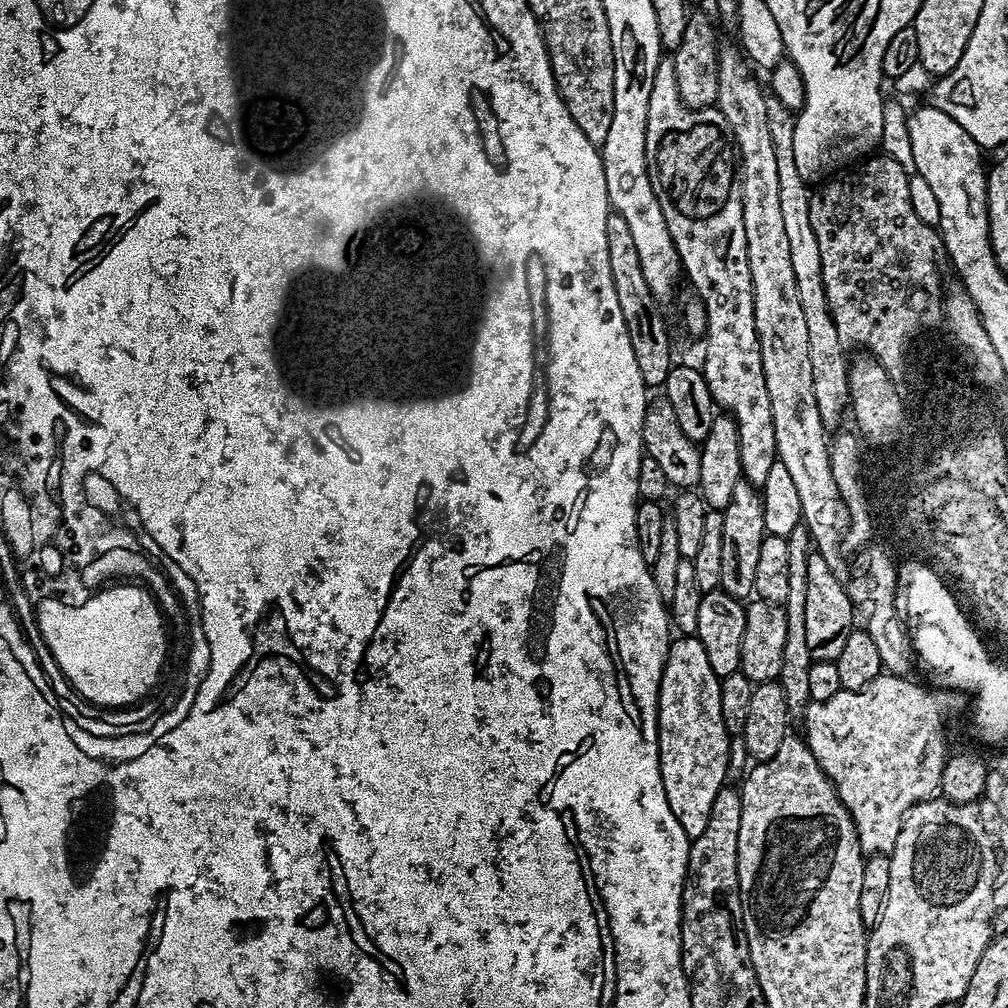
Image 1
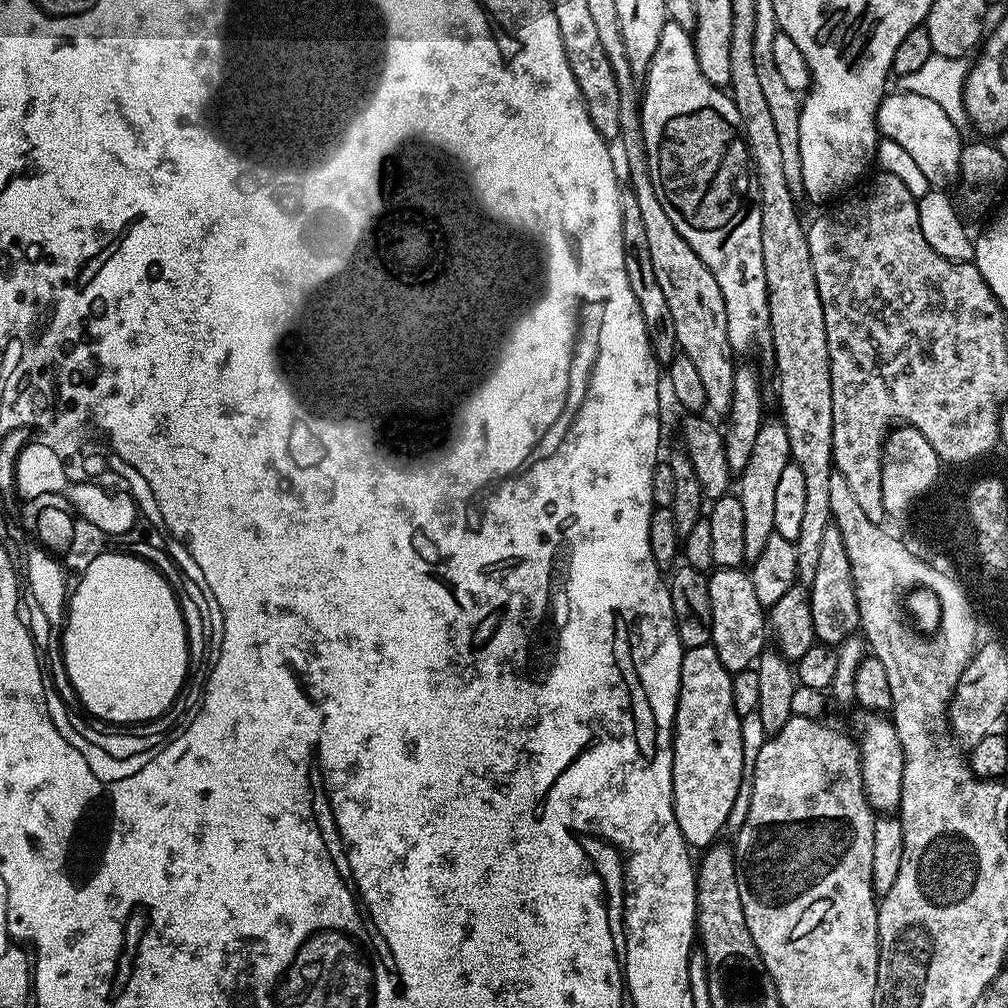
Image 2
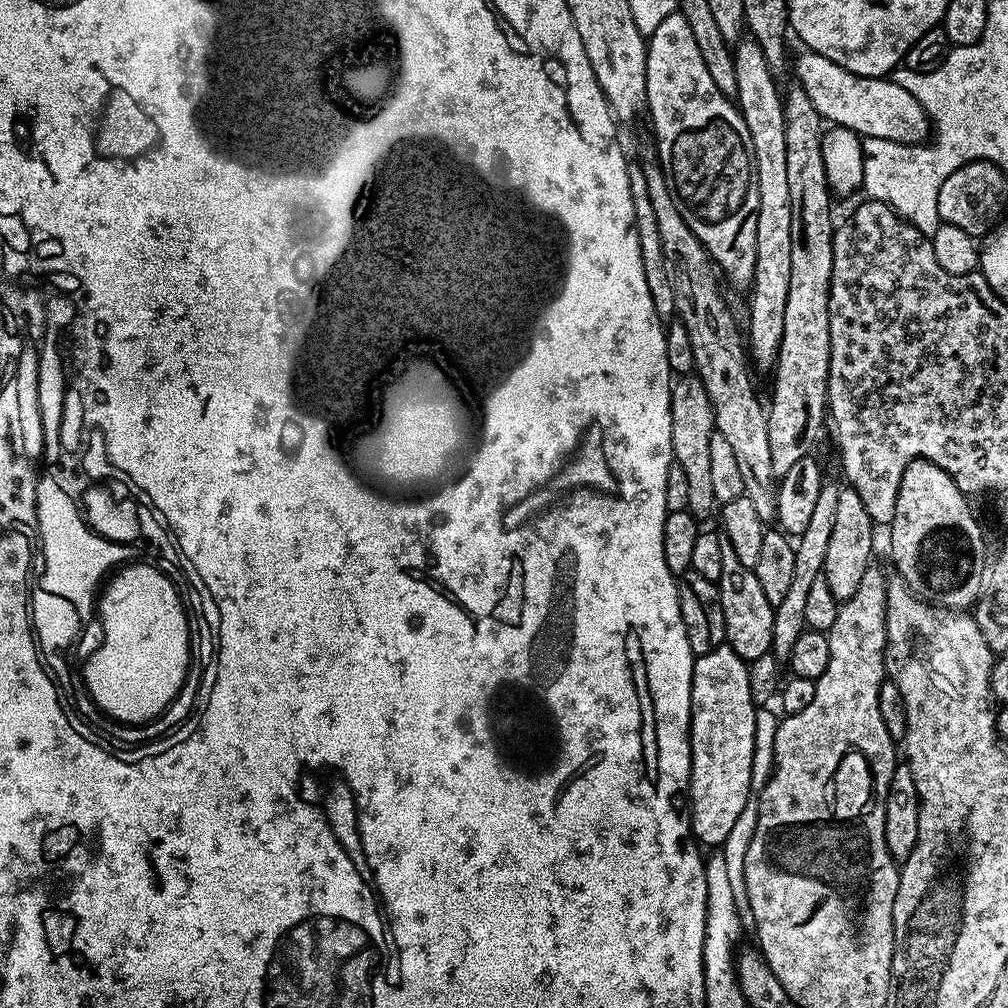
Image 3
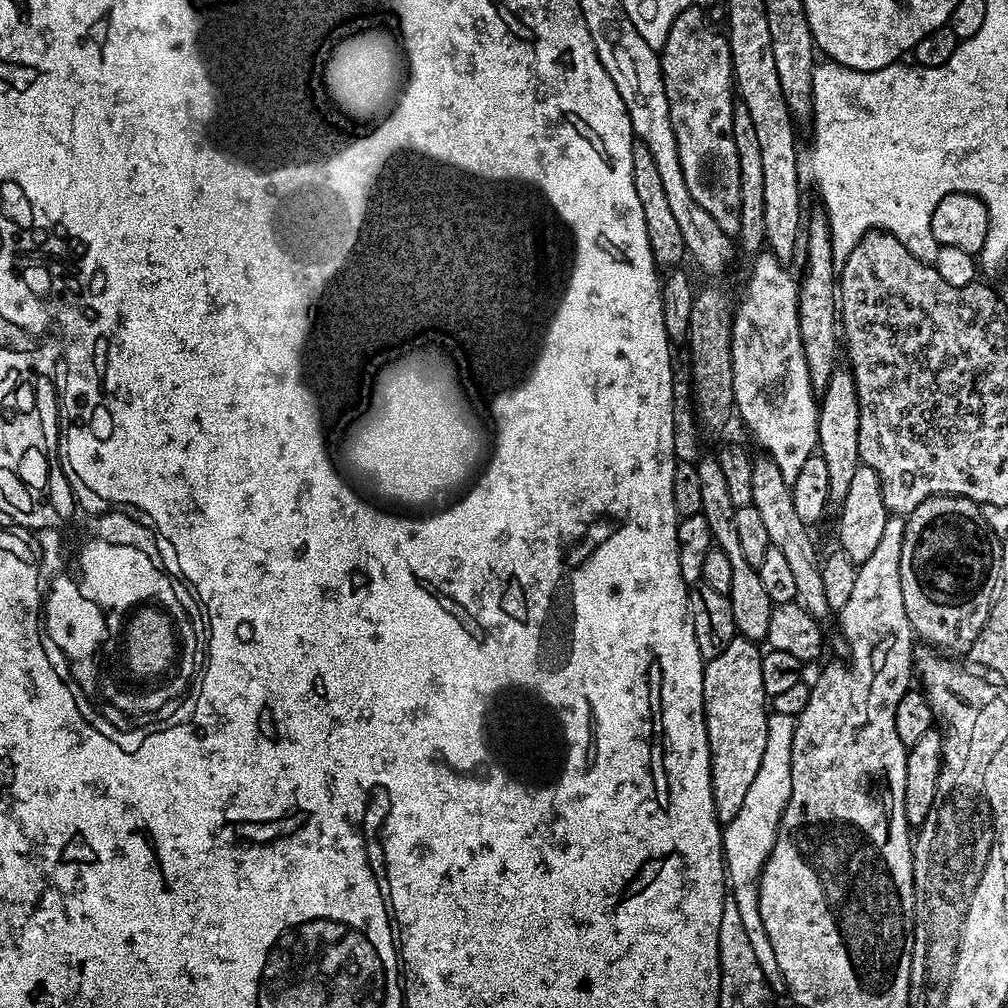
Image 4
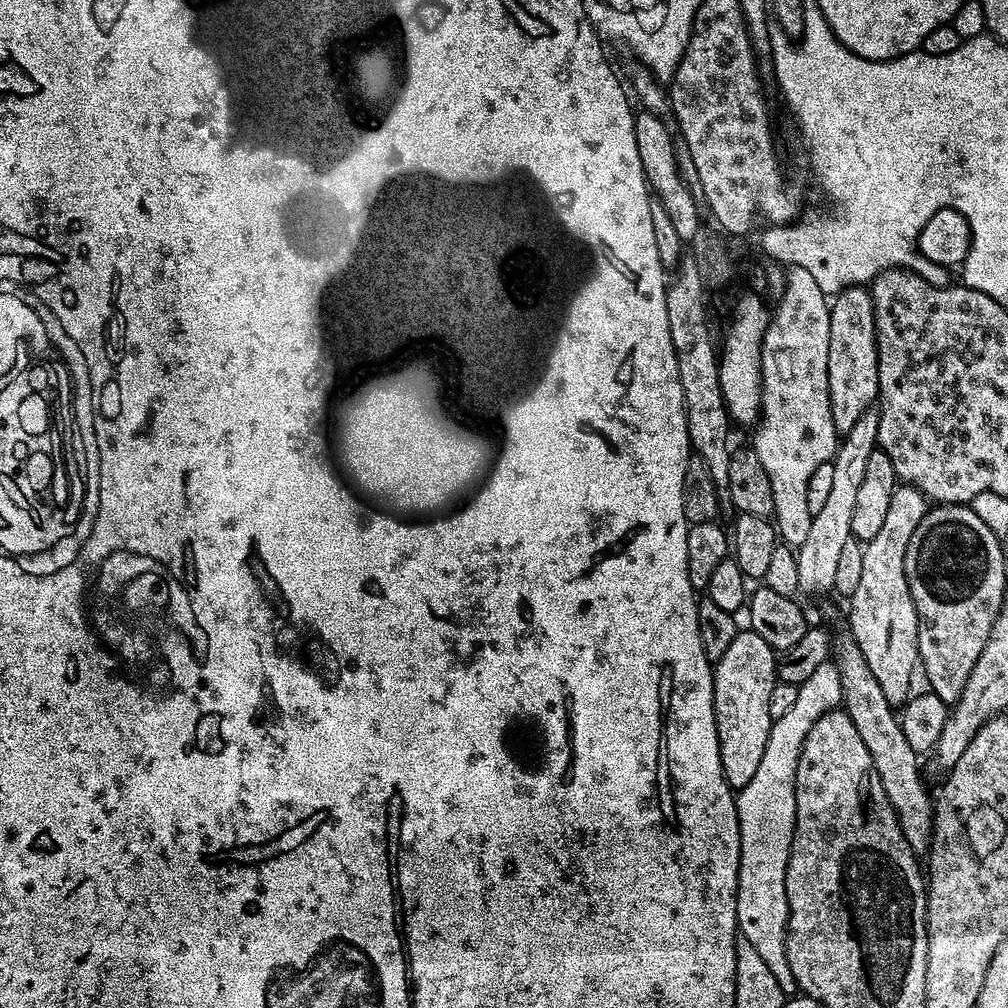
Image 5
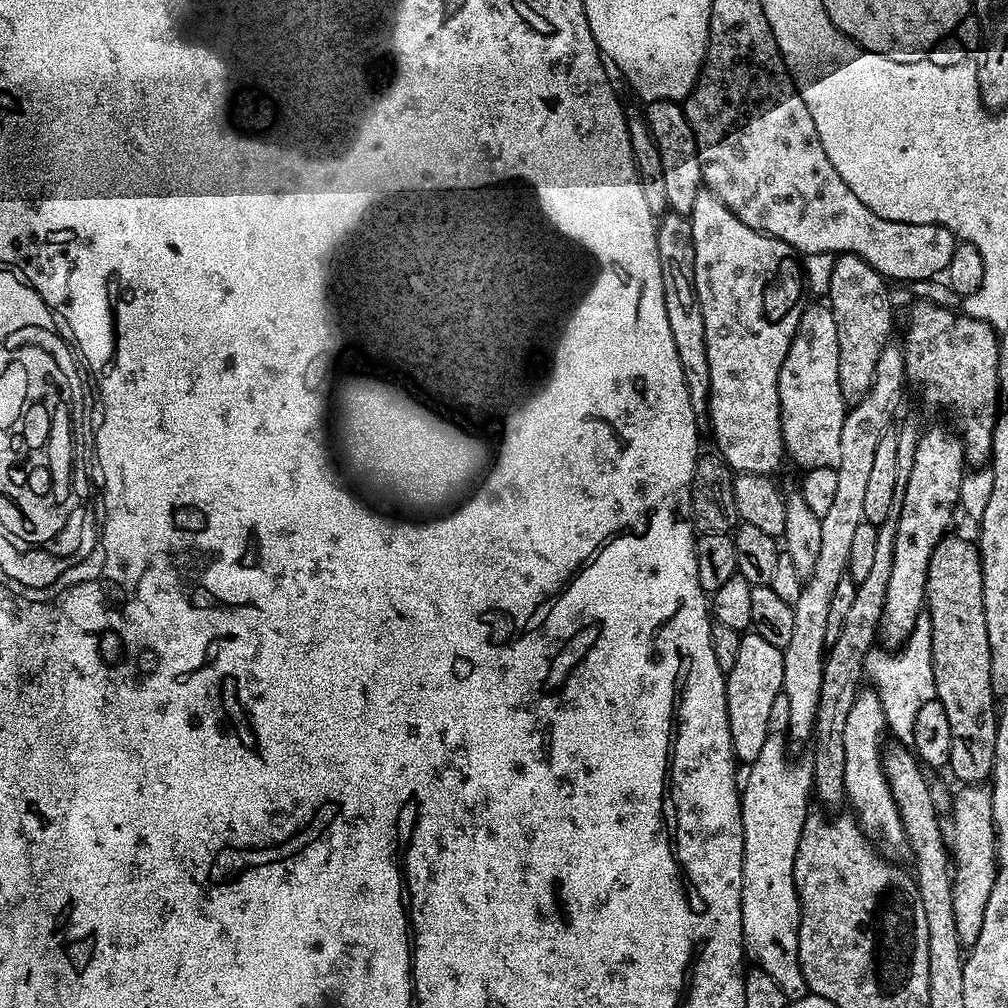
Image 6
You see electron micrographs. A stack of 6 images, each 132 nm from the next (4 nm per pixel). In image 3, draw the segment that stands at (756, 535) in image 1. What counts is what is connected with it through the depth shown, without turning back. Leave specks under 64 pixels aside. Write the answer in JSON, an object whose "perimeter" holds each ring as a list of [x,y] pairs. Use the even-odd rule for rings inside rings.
{"perimeter":[[[789,83],[788,89],[784,88],[782,99],[784,101],[784,121],[786,122],[786,179],[790,186],[790,294],[786,294],[786,322],[782,330],[782,342],[776,355],[774,373],[776,377],[772,380],[772,401],[767,401],[766,411],[768,414],[768,429],[770,430],[770,459],[774,465],[774,474],[777,478],[790,474],[790,470],[798,462],[798,458],[809,455],[813,451],[816,439],[820,436],[824,424],[826,428],[826,413],[828,411],[828,371],[830,370],[830,318],[828,307],[830,306],[830,278],[832,277],[832,266],[834,252],[832,250],[832,234],[834,231],[834,219],[832,220],[832,200],[830,189],[826,182],[826,168],[822,162],[822,138],[826,131],[825,121],[820,119],[820,112],[814,110],[814,102],[806,95],[806,90],[798,83]]]}

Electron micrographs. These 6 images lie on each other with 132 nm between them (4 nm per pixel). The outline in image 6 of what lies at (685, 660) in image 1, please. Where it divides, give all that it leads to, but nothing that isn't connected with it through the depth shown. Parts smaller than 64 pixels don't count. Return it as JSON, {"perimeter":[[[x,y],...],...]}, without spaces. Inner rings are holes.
{"perimeter":[[[749,631],[741,635],[738,646],[738,659],[726,674],[726,706],[730,722],[730,738],[732,739],[732,755],[741,765],[751,766],[754,758],[762,750],[766,738],[770,735],[770,705],[774,698],[784,691],[784,653],[781,649],[770,646],[766,638]]]}

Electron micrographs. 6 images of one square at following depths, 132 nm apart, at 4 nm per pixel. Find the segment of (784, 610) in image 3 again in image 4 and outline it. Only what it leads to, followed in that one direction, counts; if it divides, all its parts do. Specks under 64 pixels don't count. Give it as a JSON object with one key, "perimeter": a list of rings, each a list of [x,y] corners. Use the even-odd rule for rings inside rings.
{"perimeter":[[[837,366],[830,374],[830,382],[822,390],[818,400],[818,455],[826,462],[830,477],[829,505],[838,506],[846,498],[854,470],[858,470],[858,430],[860,429],[860,411],[858,410],[858,390],[847,367]]]}

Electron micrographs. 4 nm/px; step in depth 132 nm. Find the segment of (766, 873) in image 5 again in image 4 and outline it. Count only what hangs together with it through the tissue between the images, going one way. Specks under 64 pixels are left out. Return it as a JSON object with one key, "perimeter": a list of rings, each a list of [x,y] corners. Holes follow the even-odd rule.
{"perimeter":[[[769,711],[766,726],[766,751],[762,754],[762,763],[758,765],[758,774],[754,774],[754,783],[746,793],[742,801],[742,807],[738,814],[734,814],[732,820],[723,825],[724,833],[724,871],[726,873],[726,884],[730,889],[730,899],[738,906],[738,914],[750,938],[750,947],[754,949],[754,955],[758,958],[758,966],[762,966],[762,974],[766,974],[766,982],[773,994],[785,991],[782,970],[778,970],[778,958],[774,958],[774,946],[770,946],[770,938],[766,938],[766,930],[760,921],[758,910],[758,890],[760,889],[760,872],[764,869],[766,858],[776,841],[776,831],[780,825],[782,814],[790,802],[790,790],[792,789],[792,771],[790,770],[790,746],[794,746],[794,730],[796,729],[796,717],[790,714],[778,714]]]}

